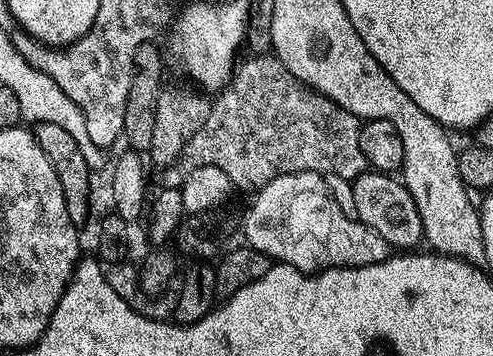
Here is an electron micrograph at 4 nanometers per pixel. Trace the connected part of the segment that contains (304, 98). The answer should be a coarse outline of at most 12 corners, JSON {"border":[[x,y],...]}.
{"border":[[274,53],[240,61],[162,171],[257,192],[293,172],[354,180],[361,119]]}

